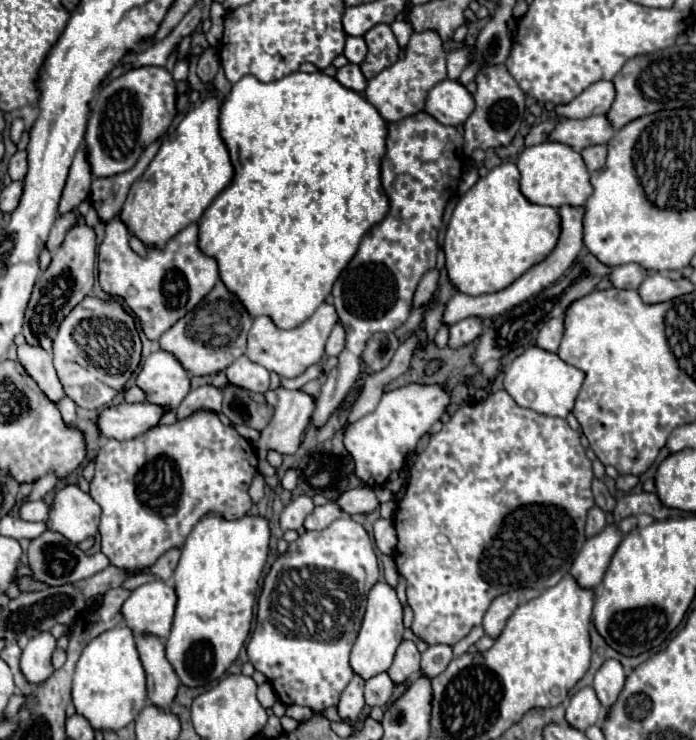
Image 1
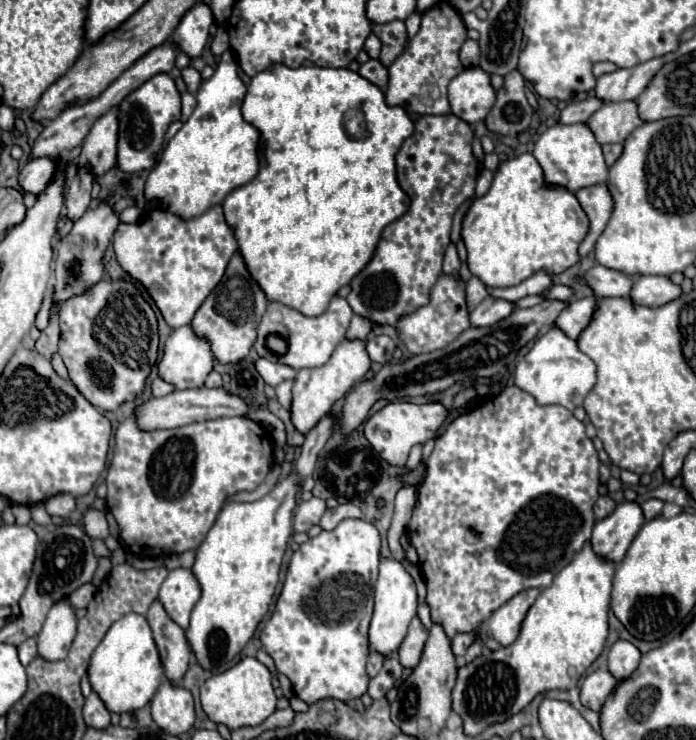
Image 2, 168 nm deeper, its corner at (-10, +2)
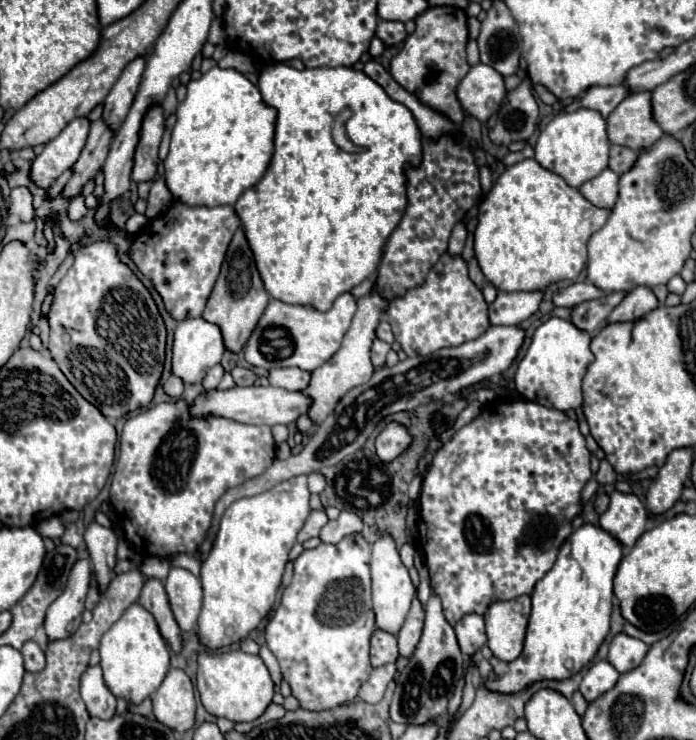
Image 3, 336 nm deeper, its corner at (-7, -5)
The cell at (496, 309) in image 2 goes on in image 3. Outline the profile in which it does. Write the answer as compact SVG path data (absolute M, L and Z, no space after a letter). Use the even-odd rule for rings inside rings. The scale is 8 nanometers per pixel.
M499 291L497 299L489 305L489 321L491 325L519 325L539 309L541 299L543 291Z

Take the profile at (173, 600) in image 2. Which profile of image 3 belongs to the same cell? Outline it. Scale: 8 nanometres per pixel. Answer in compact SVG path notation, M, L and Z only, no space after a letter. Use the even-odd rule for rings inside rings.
M173 567L169 571L169 577L165 579L165 589L181 631L193 631L197 627L203 599L201 579L187 569Z

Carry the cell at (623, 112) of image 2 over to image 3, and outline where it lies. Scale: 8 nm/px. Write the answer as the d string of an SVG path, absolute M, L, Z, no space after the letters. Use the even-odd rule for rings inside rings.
M641 91L629 95L609 117L607 117L609 141L615 145L631 147L633 151L649 149L655 145L665 131L653 121L651 93Z

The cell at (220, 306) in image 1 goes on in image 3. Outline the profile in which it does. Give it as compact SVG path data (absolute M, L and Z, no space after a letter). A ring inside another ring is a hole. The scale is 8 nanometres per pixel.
M239 227L235 231L233 239L231 239L231 245L227 249L227 255L225 255L225 261L223 261L223 267L221 267L221 275L219 275L215 287L213 287L213 293L207 301L203 317L221 327L227 349L241 351L249 333L255 329L255 325L257 325L257 321L259 321L267 303L269 303L267 291L263 287L259 271L255 267L251 247L247 243L243 227Z

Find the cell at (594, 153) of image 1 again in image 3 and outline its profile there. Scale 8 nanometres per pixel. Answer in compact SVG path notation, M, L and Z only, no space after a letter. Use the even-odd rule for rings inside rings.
M611 145L611 155L609 155L609 169L615 173L627 173L633 167L633 161L637 161L637 153L629 147L623 145Z

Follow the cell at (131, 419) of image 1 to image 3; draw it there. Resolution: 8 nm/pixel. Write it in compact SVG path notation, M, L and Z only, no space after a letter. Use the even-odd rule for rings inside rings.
M233 387L227 391L207 391L199 399L191 403L191 415L193 417L207 417L207 415L219 415L227 417L239 423L251 423L251 425L289 425L295 423L301 415L309 413L311 407L311 397L301 393L301 391L287 391L281 387Z

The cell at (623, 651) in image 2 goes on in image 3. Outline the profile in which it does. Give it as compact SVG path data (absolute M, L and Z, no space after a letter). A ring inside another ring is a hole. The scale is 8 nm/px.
M617 633L609 645L609 663L619 671L625 673L629 669L635 669L645 653L649 651L649 647L635 637L629 637L625 633Z

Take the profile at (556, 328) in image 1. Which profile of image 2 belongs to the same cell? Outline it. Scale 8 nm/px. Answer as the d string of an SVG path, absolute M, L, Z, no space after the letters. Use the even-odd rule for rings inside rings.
M594 298L572 300L568 304L568 308L564 308L560 312L560 316L556 318L556 326L560 326L560 330L564 330L564 334L568 334L568 338L576 340L580 336L580 332L590 324L594 308L596 308Z

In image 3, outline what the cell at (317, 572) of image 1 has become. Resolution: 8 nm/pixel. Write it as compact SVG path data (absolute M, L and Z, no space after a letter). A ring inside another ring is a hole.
M359 533L337 545L305 549L295 559L293 581L265 627L267 645L303 709L323 711L349 703L369 679L369 639L375 629L369 557L371 545Z

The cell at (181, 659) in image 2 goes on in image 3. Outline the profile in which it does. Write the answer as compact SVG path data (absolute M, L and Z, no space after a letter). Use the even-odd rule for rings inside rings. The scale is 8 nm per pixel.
M149 577L141 589L141 595L139 595L139 603L151 611L157 619L157 625L163 633L163 637L169 641L169 647L179 653L181 651L181 629L173 617L173 611L171 611L171 605L169 605L169 599L167 599L167 591L165 591L165 585L161 579L155 579L155 577Z

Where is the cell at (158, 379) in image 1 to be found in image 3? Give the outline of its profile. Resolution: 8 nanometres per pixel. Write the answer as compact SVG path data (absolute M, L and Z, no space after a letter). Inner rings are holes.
M203 317L185 319L177 323L173 341L173 375L181 377L185 383L201 383L207 371L221 361L225 353L225 343L219 325L205 321Z

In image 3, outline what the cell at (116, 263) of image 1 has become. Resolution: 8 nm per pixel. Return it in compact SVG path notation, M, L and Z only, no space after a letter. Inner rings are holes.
M181 201L171 205L165 219L169 219L169 223L163 221L165 229L149 229L147 225L147 229L131 239L131 257L141 273L153 281L173 319L199 317L217 281L229 241L241 221L231 205L193 207Z

